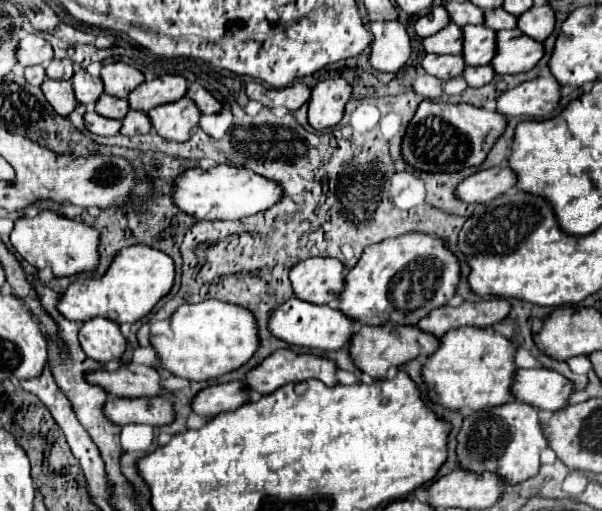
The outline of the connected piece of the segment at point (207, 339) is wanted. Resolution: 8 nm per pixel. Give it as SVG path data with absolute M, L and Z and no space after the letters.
M220 300L184 304L172 314L170 322L174 330L172 338L152 336L152 346L162 360L162 368L174 376L188 380L220 378L246 364L260 348L258 322L254 314L240 304Z

